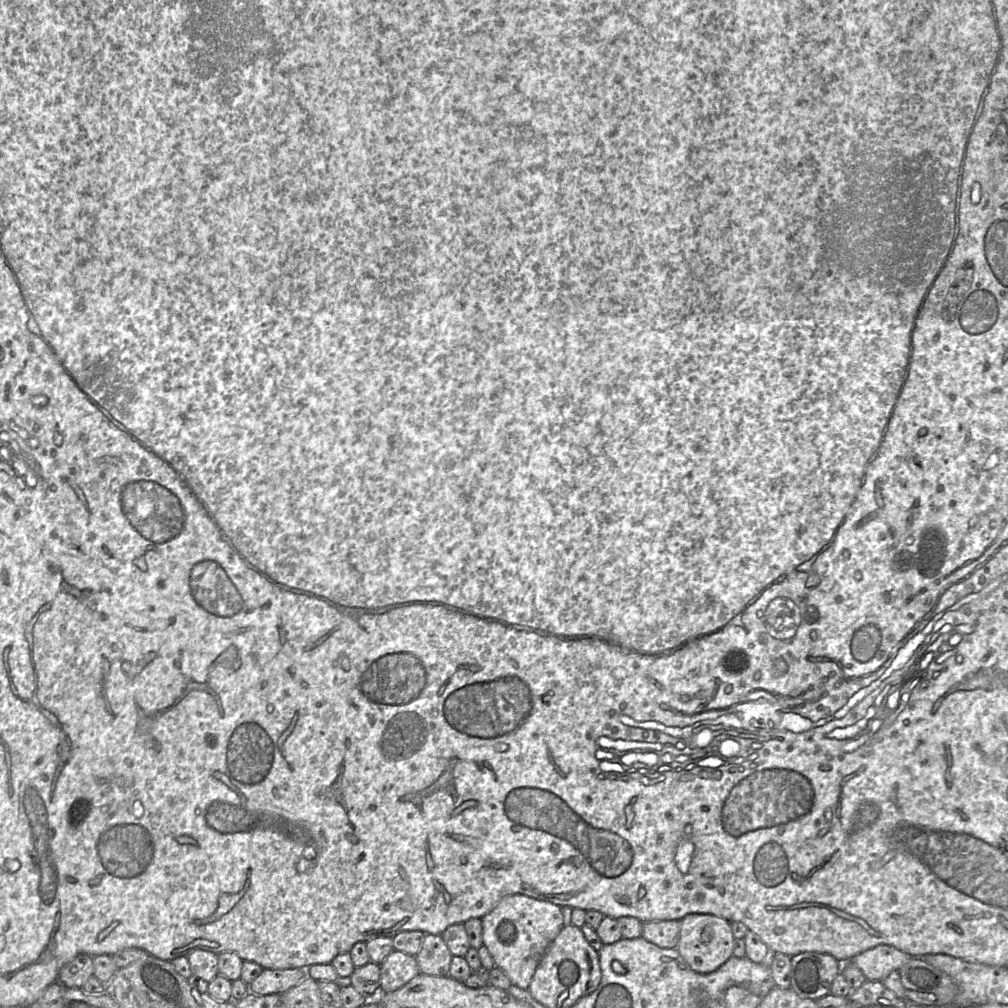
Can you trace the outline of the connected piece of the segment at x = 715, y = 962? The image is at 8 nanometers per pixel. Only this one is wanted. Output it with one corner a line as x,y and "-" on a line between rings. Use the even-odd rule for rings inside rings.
688,914
680,921
677,950
693,971
709,974
733,955
734,939
730,922
726,919
712,914

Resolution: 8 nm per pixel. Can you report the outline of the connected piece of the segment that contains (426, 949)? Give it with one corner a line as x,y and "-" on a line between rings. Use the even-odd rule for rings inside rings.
427,933
415,958
421,973
447,976
452,956
440,934

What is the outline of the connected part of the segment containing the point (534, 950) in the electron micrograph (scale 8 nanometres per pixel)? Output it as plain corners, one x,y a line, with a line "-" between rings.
523,894
503,897
489,913
482,918
483,944
490,952
495,966
503,970
512,985
527,989
542,957
564,927
561,907

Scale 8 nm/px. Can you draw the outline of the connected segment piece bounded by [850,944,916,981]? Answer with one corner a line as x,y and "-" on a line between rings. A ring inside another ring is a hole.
881,944
872,949
866,950
858,955
854,956
850,962
861,969
869,981
883,981
893,970
898,970
903,966
910,958
916,956
910,956
909,954
896,949
893,946

